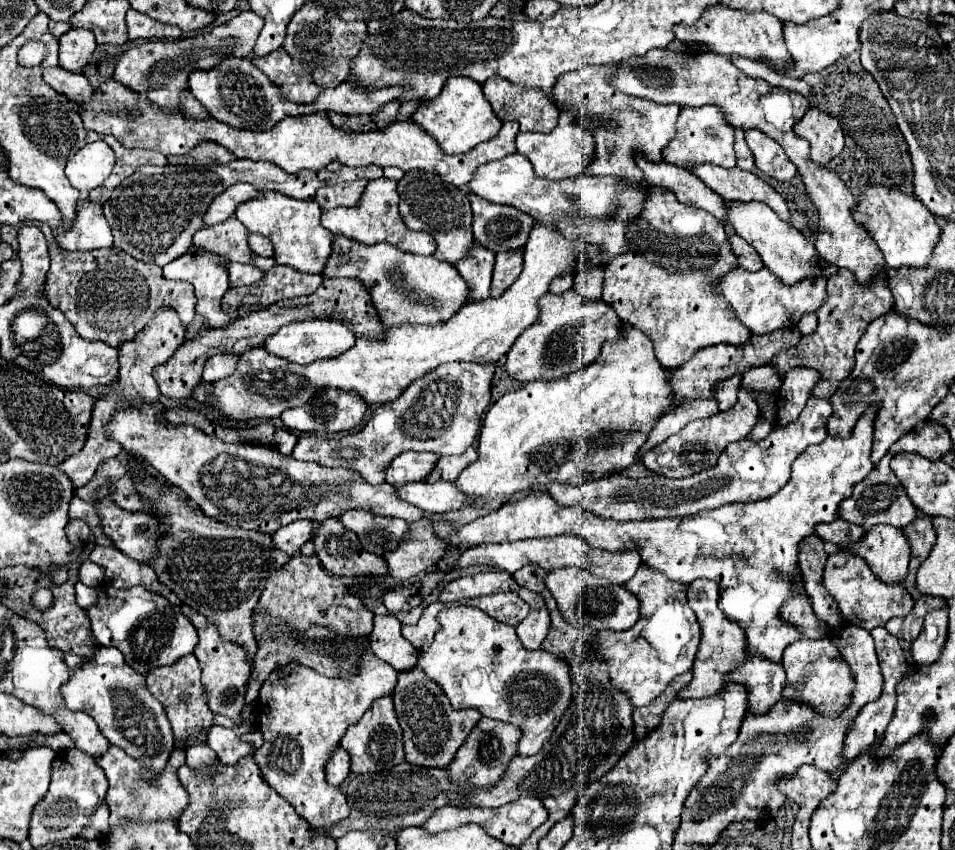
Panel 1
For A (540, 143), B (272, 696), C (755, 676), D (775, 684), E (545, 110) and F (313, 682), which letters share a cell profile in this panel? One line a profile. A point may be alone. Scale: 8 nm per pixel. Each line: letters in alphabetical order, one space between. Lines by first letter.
A
B F
C D
E

